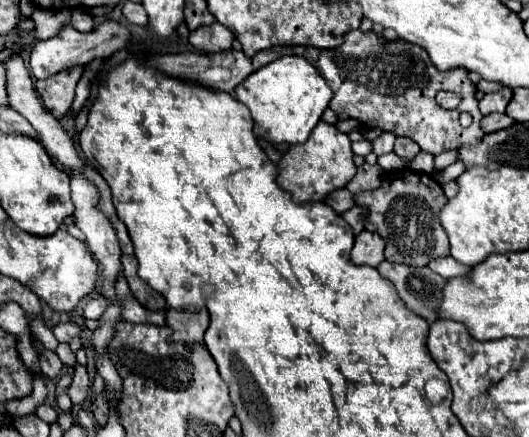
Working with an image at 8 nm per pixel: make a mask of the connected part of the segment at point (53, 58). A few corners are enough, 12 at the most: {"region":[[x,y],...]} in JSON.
{"region":[[108,20],[87,34],[65,24],[31,48],[35,78],[123,50],[131,32]]}

